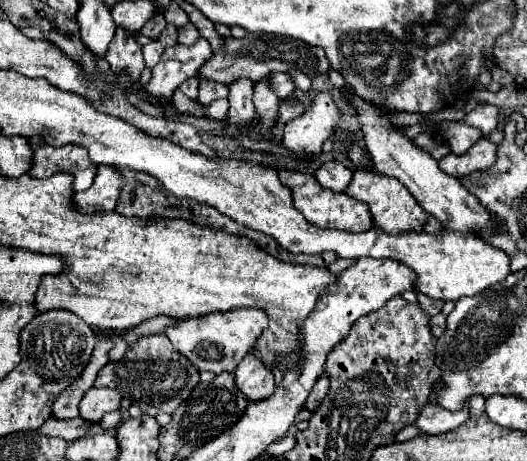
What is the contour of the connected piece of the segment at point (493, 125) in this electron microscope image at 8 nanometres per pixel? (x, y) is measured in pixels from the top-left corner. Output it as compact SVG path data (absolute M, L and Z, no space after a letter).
M477 105L463 121L481 129L483 137L489 137L499 125L499 109L495 105Z

